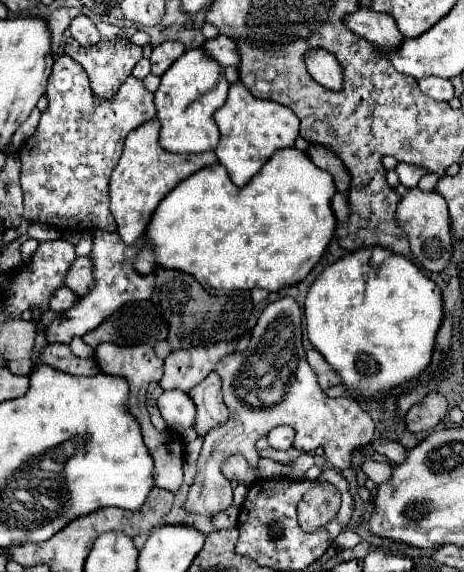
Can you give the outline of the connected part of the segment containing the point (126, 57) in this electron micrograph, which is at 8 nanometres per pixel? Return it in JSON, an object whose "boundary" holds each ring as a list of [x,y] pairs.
{"boundary":[[[69,38],[69,56],[87,70],[93,92],[101,98],[111,98],[117,92],[117,88],[123,84],[123,80],[131,74],[133,66],[143,58],[143,50],[141,50],[141,46],[129,44],[127,38],[101,40],[99,44],[89,46],[89,48],[83,48],[73,38]]]}

